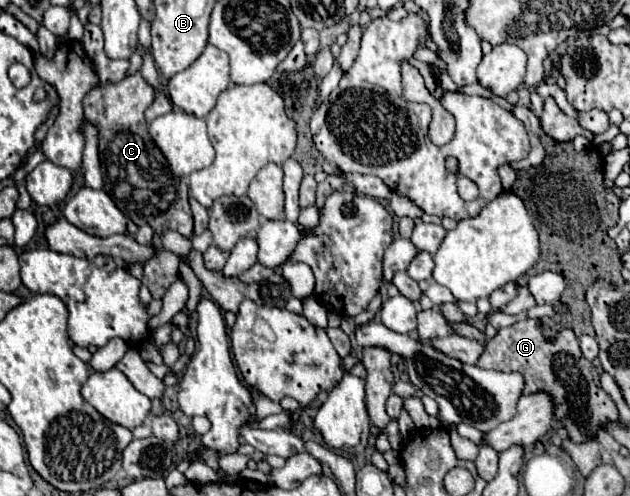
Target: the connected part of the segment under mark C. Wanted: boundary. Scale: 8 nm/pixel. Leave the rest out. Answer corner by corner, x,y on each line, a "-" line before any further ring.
141,71
125,77
119,83
97,83
83,101
85,107
85,117
99,125
99,159
103,167
103,177
105,177
105,187
103,191
109,193
109,197
115,201
115,205
137,225
151,225
155,233
163,235
165,231
177,231
183,237
191,239
193,237
193,215
187,203
187,193
179,193
179,179
171,173
167,159
159,151
159,147
153,143
147,123
145,123
145,109
153,103
157,89
151,87

